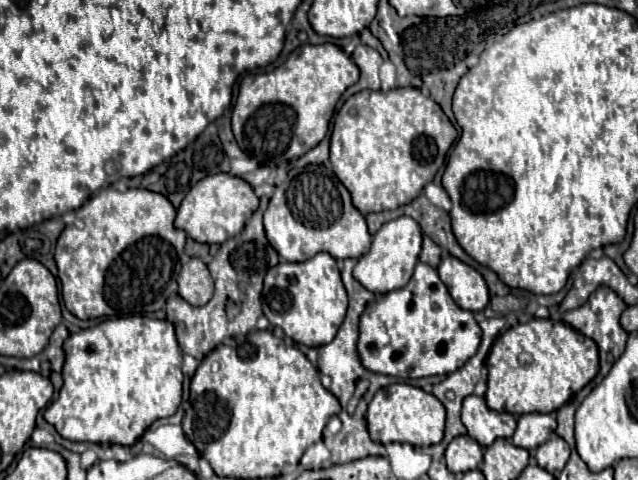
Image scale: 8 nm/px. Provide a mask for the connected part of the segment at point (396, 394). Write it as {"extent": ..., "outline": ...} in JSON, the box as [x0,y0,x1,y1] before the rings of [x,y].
{"extent":[366,384,446,446],"outline":[[[390,384],[382,390],[378,390],[368,404],[366,422],[368,432],[374,442],[390,444],[390,442],[408,442],[412,446],[432,446],[438,444],[444,436],[444,418],[446,410],[438,398],[424,392],[422,388],[410,386],[410,384]]]}

